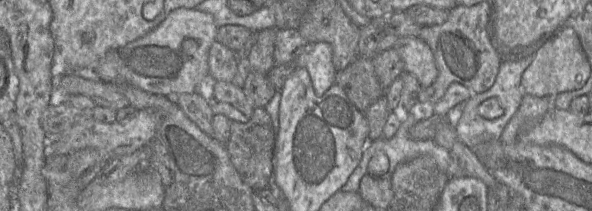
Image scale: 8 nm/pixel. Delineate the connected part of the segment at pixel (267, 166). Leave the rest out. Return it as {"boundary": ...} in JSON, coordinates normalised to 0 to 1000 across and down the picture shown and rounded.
{"boundary":[[[431,512],[424,564],[417,583],[390,573],[389,654],[382,687],[389,758],[409,853],[429,905],[441,905],[453,886],[461,820],[461,739],[466,635],[456,545],[446,512]]]}

